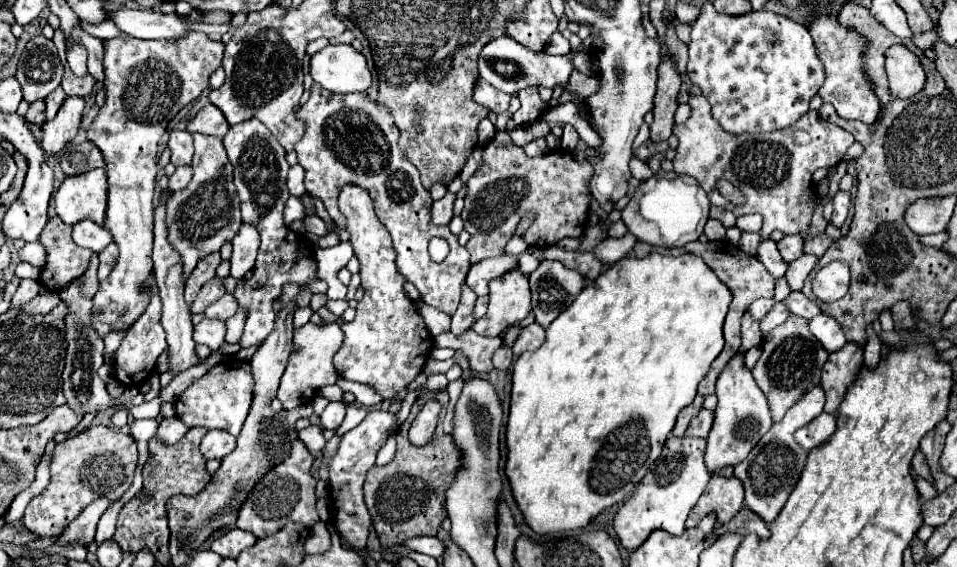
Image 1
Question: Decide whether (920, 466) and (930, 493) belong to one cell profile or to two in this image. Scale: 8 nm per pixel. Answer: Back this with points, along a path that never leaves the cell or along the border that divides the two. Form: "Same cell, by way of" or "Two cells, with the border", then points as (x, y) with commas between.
Two cells, with the border (912, 465), (913, 470), (915, 470), (915, 472), (919, 476), (921, 476), (921, 478), (924, 478), (925, 480), (927, 480), (927, 482), (934, 484)

